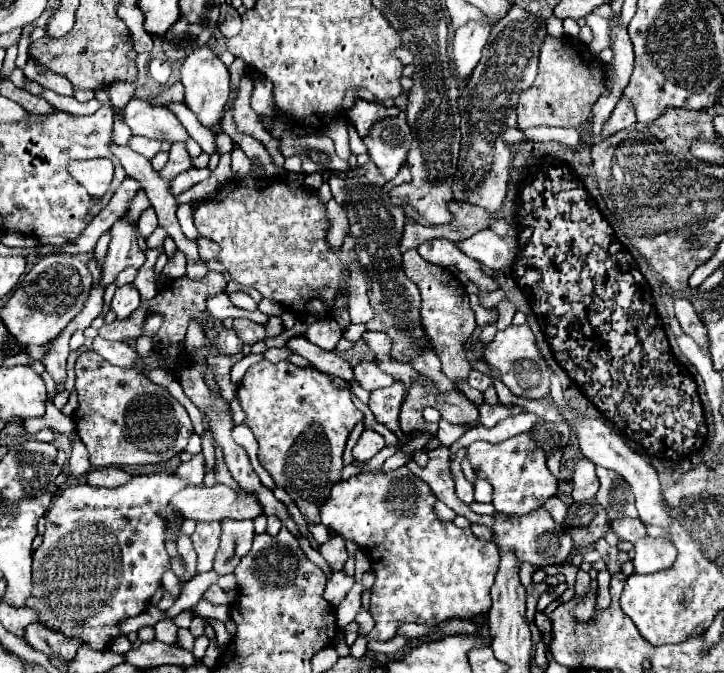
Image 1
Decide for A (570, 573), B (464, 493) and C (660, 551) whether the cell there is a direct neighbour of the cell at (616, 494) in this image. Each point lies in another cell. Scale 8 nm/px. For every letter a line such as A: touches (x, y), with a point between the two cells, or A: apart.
A: apart
B: apart
C: apart

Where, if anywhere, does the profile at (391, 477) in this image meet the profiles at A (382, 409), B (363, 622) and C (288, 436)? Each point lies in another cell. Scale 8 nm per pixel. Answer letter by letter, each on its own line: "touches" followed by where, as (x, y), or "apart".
A: apart
B: touches (373, 621)
C: touches (326, 499)

